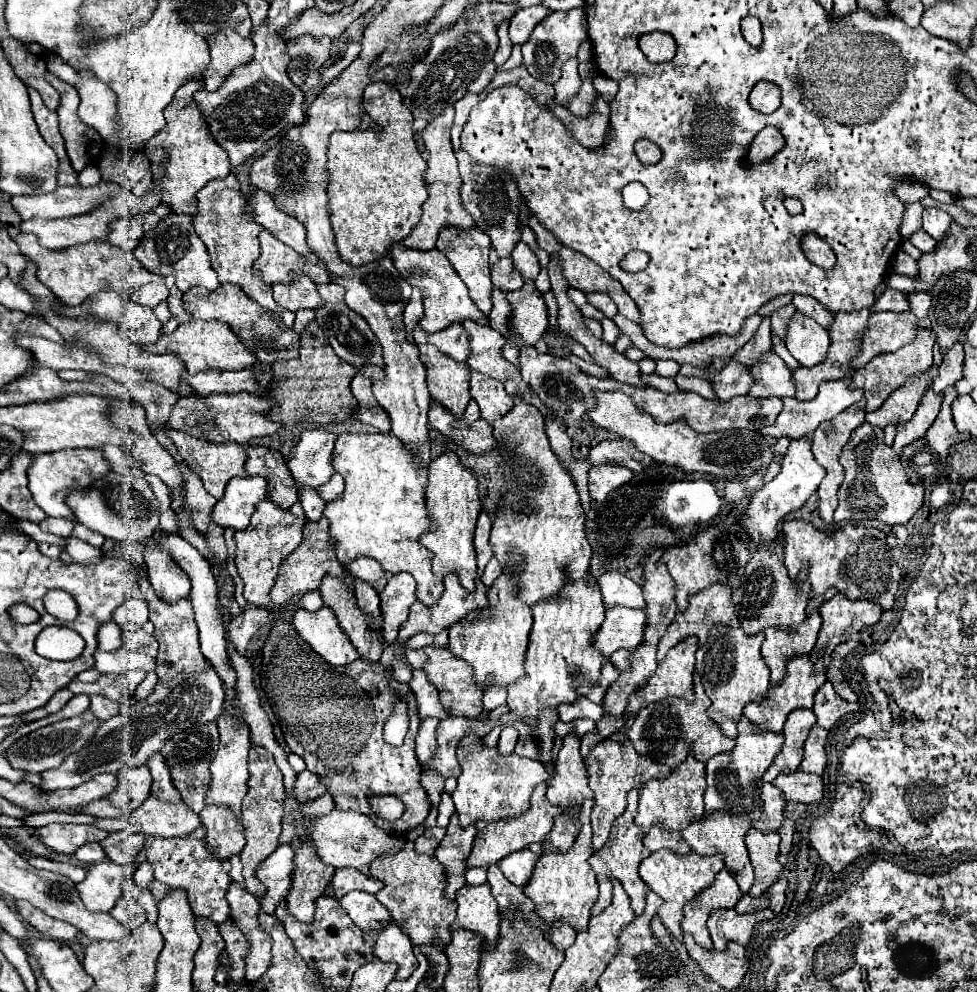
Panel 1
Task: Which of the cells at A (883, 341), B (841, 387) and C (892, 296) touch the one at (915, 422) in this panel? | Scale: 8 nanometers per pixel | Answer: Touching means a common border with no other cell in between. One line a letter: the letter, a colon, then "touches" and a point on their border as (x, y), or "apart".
A: apart
B: apart
C: apart

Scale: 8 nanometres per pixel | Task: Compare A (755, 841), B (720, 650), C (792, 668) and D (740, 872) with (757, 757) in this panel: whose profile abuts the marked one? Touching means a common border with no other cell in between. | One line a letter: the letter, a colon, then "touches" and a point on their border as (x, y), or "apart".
A: apart
B: touches (737, 727)
C: touches (761, 726)
D: touches (742, 811)

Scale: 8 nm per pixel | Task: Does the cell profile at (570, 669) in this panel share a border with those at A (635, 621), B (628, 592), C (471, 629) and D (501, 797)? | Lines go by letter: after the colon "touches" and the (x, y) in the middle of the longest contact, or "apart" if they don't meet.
A: touches (593, 634)
B: touches (601, 594)
C: touches (526, 649)
D: touches (545, 767)

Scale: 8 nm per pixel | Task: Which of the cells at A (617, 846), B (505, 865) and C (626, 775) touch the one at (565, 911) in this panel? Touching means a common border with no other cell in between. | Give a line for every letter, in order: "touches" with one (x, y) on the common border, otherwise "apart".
A: touches (596, 880)
B: touches (531, 872)
C: touches (591, 826)

